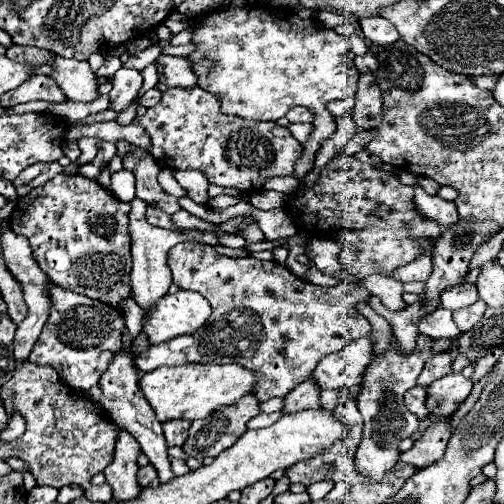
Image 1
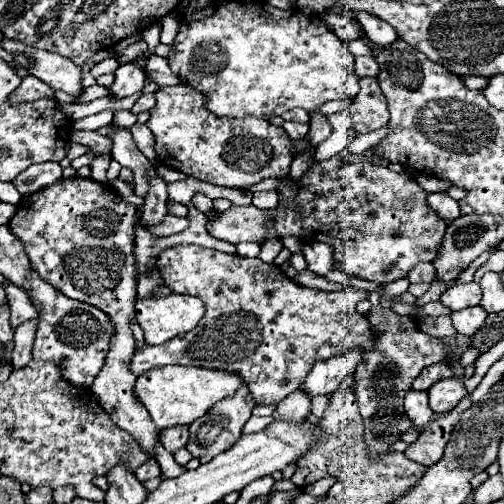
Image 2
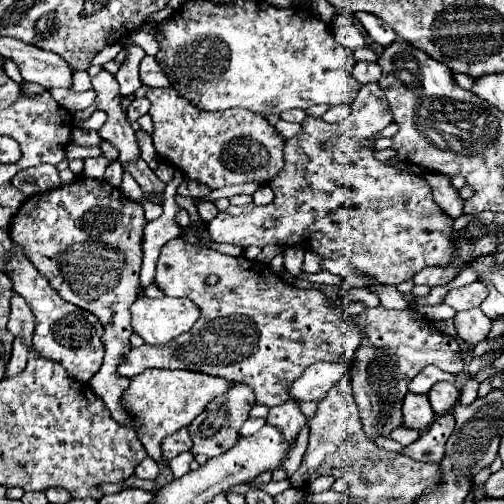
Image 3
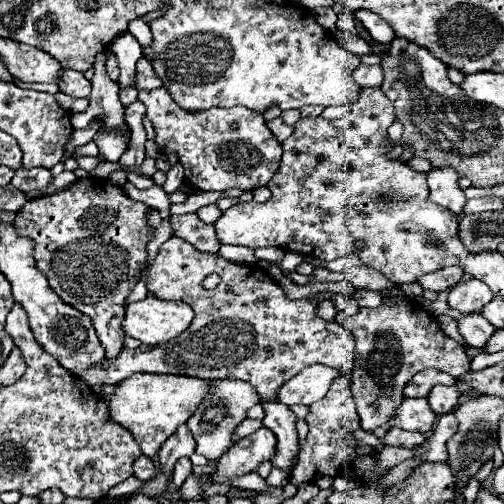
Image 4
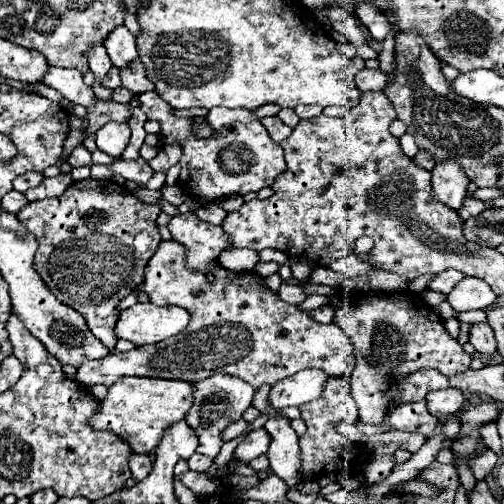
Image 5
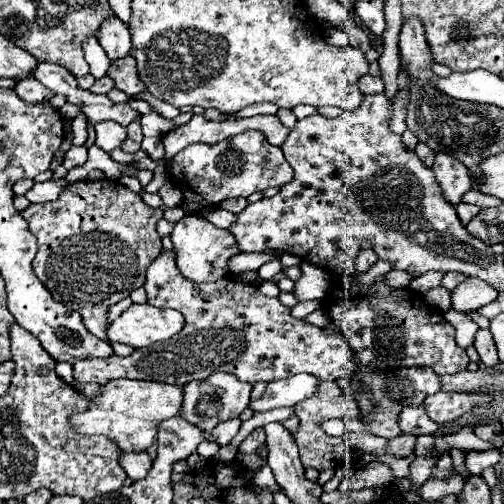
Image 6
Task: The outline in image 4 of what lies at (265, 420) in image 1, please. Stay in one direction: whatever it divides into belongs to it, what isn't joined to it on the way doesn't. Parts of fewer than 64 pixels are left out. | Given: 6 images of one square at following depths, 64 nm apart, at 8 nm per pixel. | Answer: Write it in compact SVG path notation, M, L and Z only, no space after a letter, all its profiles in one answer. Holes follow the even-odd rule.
M246 418L246 420L240 424L240 428L236 428L236 434L238 434L240 438L244 438L244 436L250 436L252 432L256 432L258 428L262 428L262 420Z

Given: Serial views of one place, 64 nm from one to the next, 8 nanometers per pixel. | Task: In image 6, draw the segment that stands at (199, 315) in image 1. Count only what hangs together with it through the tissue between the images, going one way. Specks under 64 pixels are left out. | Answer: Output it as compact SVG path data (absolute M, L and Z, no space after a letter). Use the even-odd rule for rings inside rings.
M132 304L110 324L108 340L142 348L160 340L168 340L182 328L184 314L178 310L162 310L150 304Z

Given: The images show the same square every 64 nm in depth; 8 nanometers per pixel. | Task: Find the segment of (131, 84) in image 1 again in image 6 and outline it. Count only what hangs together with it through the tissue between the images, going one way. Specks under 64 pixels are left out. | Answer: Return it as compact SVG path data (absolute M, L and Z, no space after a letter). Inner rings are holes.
M116 16L108 24L104 24L104 28L100 28L98 42L106 50L106 54L112 62L116 62L124 56L130 56L130 52L132 52L132 40L130 40L128 26Z

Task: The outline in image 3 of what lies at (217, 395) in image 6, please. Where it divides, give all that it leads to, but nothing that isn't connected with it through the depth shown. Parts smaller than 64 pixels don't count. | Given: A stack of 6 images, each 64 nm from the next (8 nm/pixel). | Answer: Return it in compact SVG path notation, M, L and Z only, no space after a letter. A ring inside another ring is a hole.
M234 384L224 396L218 396L216 400L212 400L212 404L208 404L208 408L188 426L190 438L194 442L192 454L206 454L208 458L214 458L214 456L220 456L222 452L230 450L240 438L236 428L240 430L240 426L248 420L250 408L254 404L256 404L256 400L252 396L252 390L244 384Z

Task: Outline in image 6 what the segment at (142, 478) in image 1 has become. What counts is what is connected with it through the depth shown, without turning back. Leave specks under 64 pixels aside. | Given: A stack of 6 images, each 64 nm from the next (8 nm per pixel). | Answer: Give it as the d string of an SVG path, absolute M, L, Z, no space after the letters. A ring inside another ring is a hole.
M146 452L122 454L120 464L122 464L122 468L126 468L126 474L132 480L142 480L152 468L152 460L150 460L150 456Z

